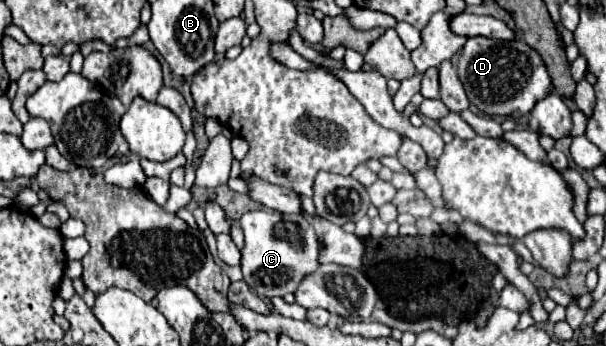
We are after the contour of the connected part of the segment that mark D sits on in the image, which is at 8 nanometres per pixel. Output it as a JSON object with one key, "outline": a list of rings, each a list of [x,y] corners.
{"outline":[[[469,37],[463,45],[457,73],[469,101],[487,115],[527,115],[535,107],[535,103],[547,97],[551,91],[551,77],[541,55],[535,49],[527,47],[527,43],[523,43],[521,39],[497,41],[487,37]]]}

